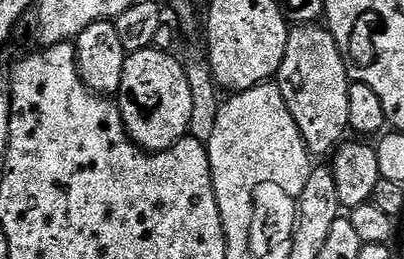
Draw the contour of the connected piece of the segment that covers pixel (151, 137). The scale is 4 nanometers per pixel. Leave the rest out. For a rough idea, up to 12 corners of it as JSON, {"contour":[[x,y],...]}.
{"contour":[[128,54],[117,105],[131,141],[167,150],[189,134],[186,65]]}

